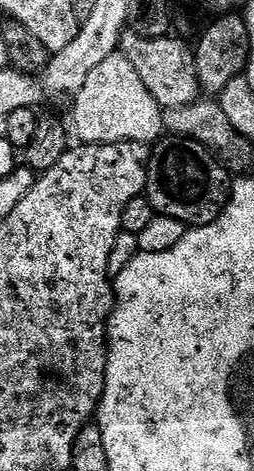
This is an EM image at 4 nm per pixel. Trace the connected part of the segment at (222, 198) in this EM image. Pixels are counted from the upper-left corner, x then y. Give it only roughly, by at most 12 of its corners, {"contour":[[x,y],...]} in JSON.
{"contour":[[196,140],[150,149],[145,195],[200,228],[231,195],[223,163]]}

